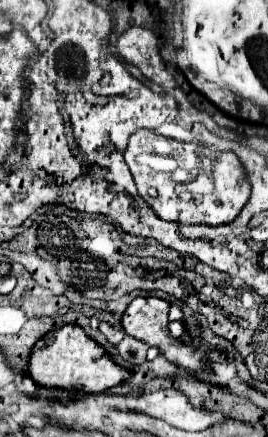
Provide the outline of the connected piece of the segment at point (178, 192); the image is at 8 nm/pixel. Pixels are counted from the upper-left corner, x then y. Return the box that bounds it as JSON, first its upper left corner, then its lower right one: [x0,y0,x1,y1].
[124,130,250,226]

